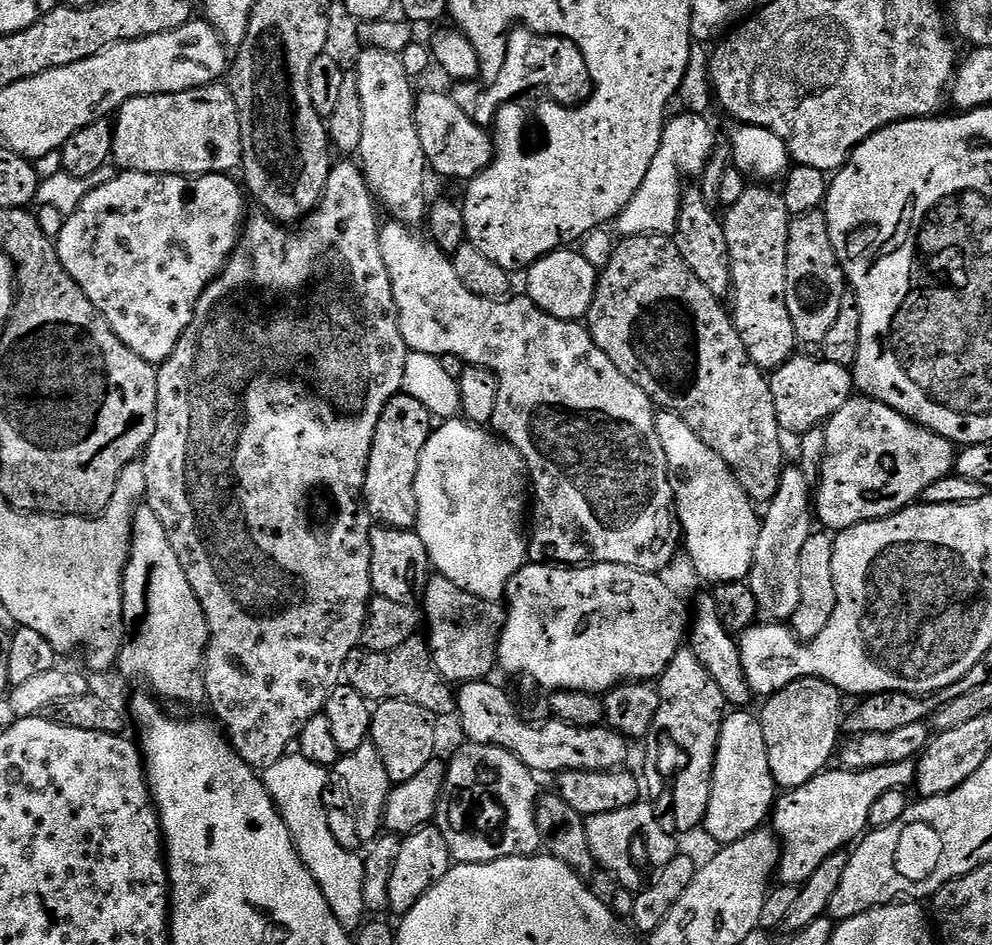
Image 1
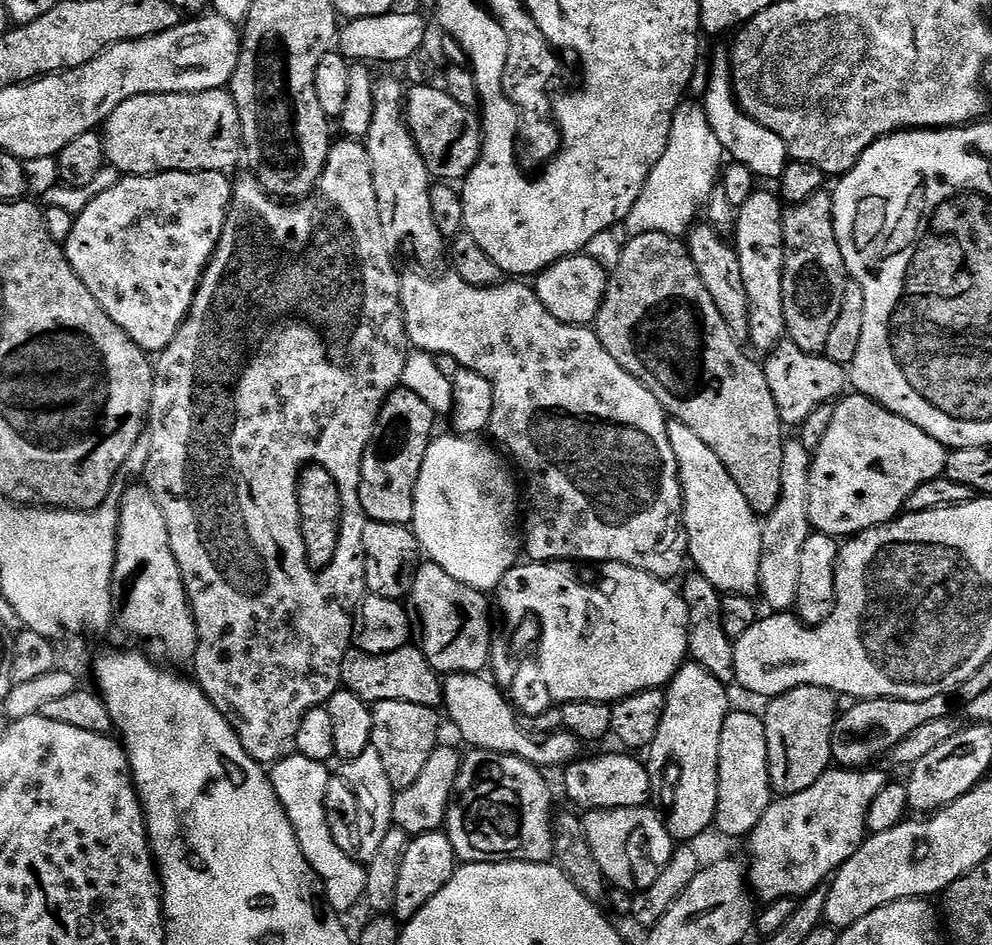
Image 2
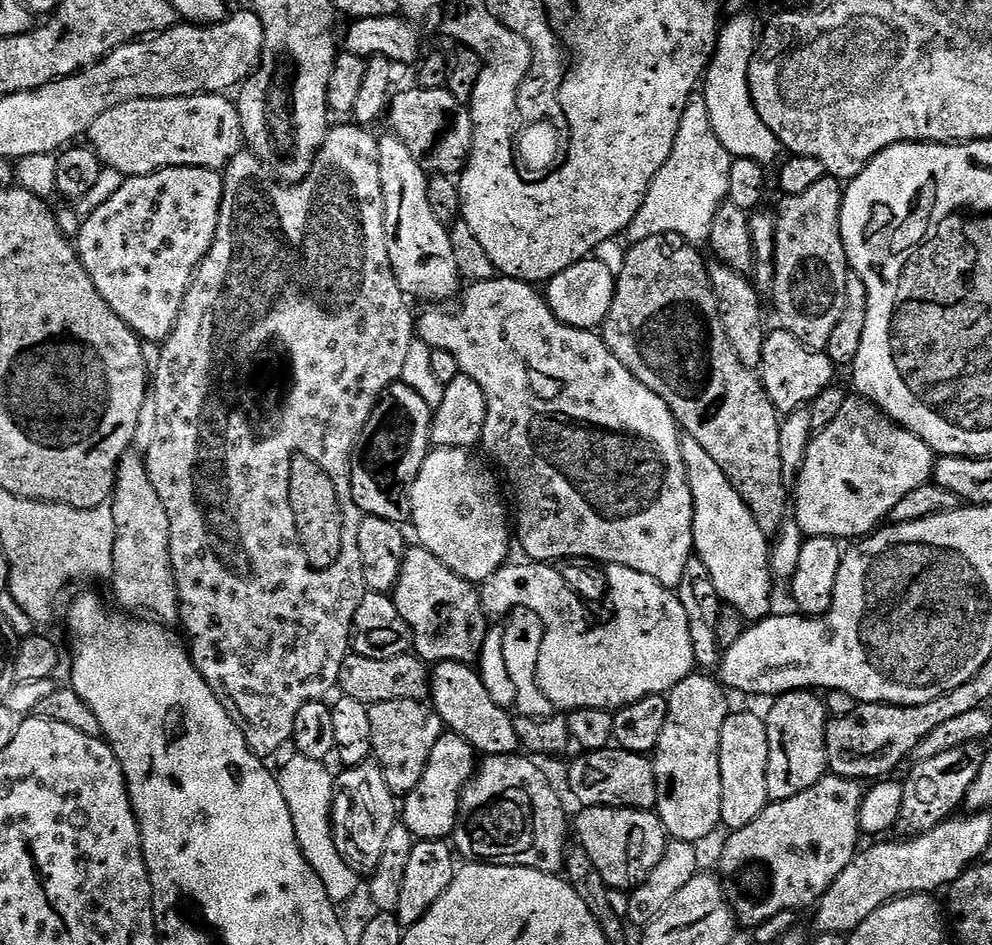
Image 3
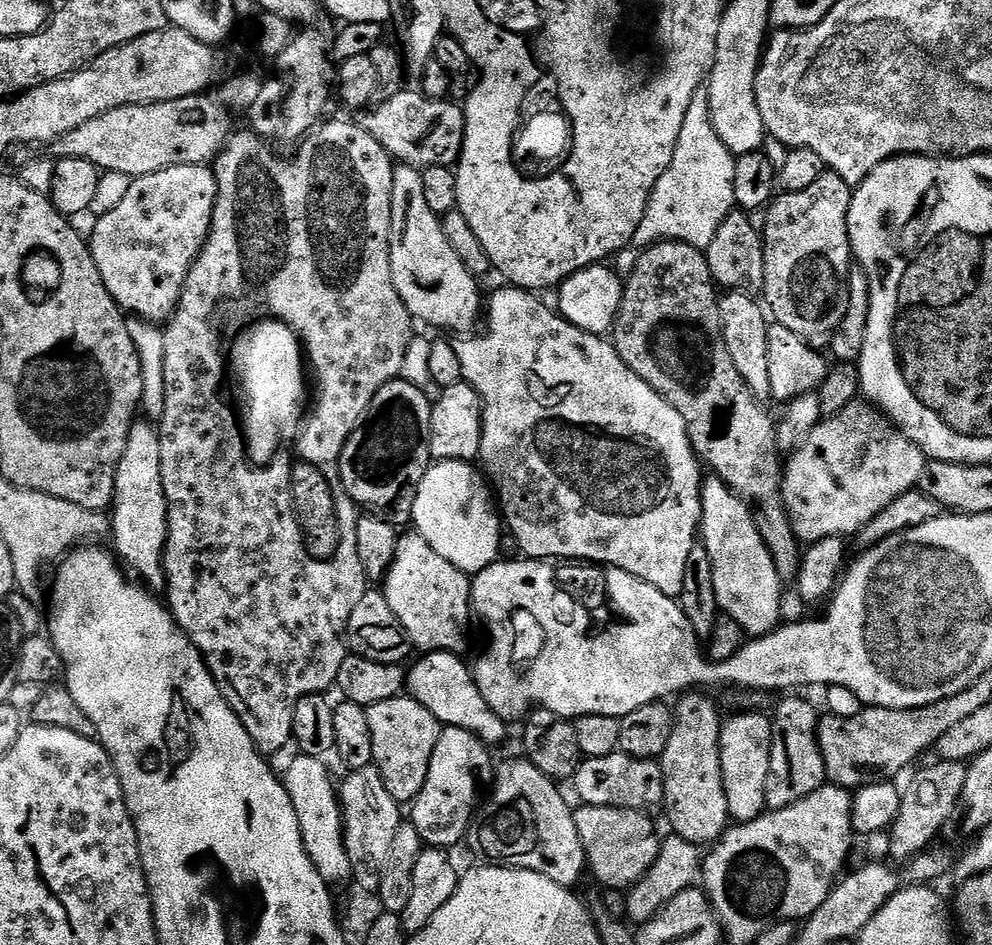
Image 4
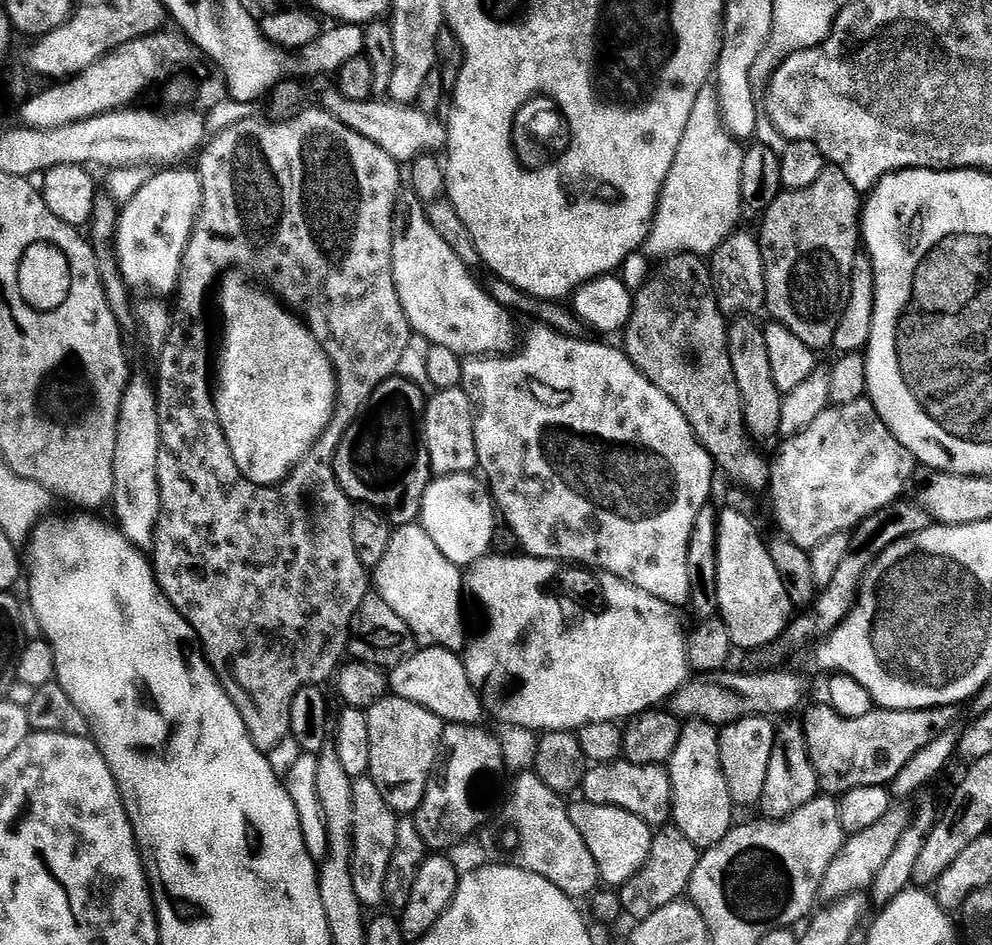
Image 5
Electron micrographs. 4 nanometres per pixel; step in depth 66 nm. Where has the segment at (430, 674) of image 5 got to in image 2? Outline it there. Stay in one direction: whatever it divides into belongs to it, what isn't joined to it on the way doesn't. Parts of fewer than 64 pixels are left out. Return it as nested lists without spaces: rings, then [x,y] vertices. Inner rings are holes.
[[[454,672],[451,673],[451,675],[449,675],[447,679],[443,681],[443,685],[444,685],[444,699],[442,701],[443,711],[446,713],[446,716],[447,716],[446,711],[448,711],[448,716],[450,719],[452,719],[453,726],[456,727],[458,731],[460,731],[460,736],[462,739],[465,740],[466,743],[469,744],[467,746],[469,749],[479,750],[482,752],[497,752],[498,754],[506,754],[507,756],[517,756],[518,758],[522,758],[526,762],[530,762],[531,764],[536,765],[536,767],[541,770],[549,770],[548,768],[556,768],[556,767],[558,767],[557,769],[559,769],[561,766],[567,766],[571,764],[573,760],[577,759],[577,757],[581,755],[580,752],[580,748],[582,748],[581,741],[577,740],[576,737],[571,736],[569,732],[565,732],[563,730],[557,730],[554,732],[550,732],[547,735],[528,735],[524,733],[522,730],[520,730],[518,728],[518,722],[517,722],[518,713],[515,710],[515,708],[513,708],[512,701],[509,700],[509,697],[505,695],[505,693],[501,691],[501,689],[497,687],[497,685],[493,683],[493,681],[489,679],[487,675],[477,674],[474,672]]]

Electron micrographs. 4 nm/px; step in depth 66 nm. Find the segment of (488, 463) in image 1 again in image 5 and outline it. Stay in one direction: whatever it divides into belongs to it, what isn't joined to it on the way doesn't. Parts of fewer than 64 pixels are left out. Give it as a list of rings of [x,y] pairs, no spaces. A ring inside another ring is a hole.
[[[471,472],[436,476],[429,480],[420,503],[418,522],[434,538],[434,546],[450,558],[450,562],[471,566],[489,555],[492,539],[496,536],[498,513],[492,503],[492,493],[479,475]]]

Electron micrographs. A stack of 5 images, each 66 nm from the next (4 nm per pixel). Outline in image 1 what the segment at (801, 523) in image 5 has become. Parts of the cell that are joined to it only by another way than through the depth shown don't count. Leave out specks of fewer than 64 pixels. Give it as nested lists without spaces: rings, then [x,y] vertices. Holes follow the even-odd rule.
[[[863,394],[853,395],[852,399],[846,402],[846,406],[842,406],[842,410],[838,410],[827,420],[824,433],[826,434],[826,450],[824,451],[824,461],[820,464],[818,483],[814,488],[814,516],[819,523],[821,520],[825,524],[821,525],[828,530],[843,530],[867,520],[880,520],[884,516],[893,516],[894,513],[901,512],[902,509],[917,503],[923,497],[926,486],[930,486],[930,482],[949,475],[954,468],[954,445],[952,441],[934,434],[930,429],[924,428],[920,424],[915,424],[913,420],[907,420],[898,410]]]

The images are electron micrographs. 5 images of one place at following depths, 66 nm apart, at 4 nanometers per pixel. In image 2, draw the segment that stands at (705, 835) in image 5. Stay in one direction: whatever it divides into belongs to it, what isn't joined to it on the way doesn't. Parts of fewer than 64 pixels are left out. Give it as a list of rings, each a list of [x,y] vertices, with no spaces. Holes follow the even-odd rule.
[[[685,662],[677,668],[672,680],[666,685],[664,692],[664,713],[658,722],[658,730],[654,734],[654,742],[649,744],[646,749],[646,763],[648,772],[652,775],[653,781],[660,782],[660,779],[668,772],[668,767],[672,767],[672,772],[677,776],[678,780],[672,784],[672,793],[668,796],[668,816],[666,812],[666,823],[668,825],[668,832],[672,835],[673,841],[676,842],[696,842],[700,835],[703,834],[707,828],[711,829],[716,822],[716,811],[718,810],[718,746],[722,746],[722,726],[726,722],[730,705],[728,705],[728,692],[725,681],[714,678],[714,674],[710,674],[706,670],[702,670],[702,666],[691,662]]]

